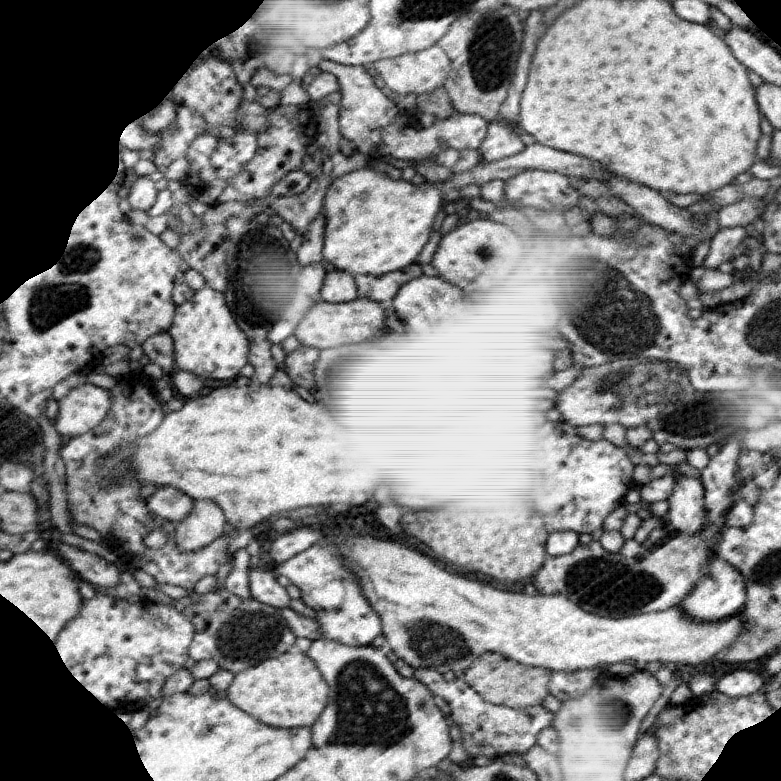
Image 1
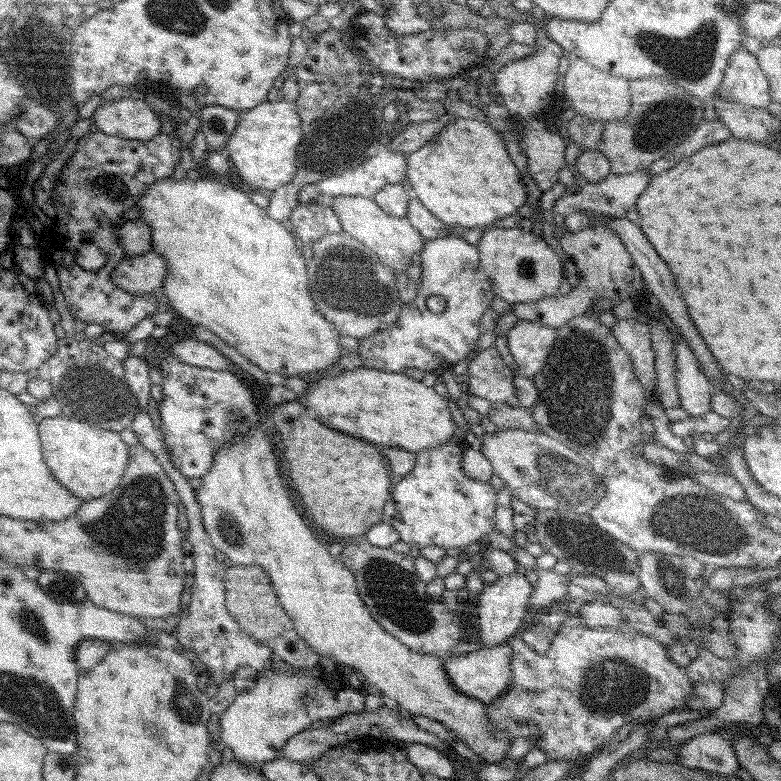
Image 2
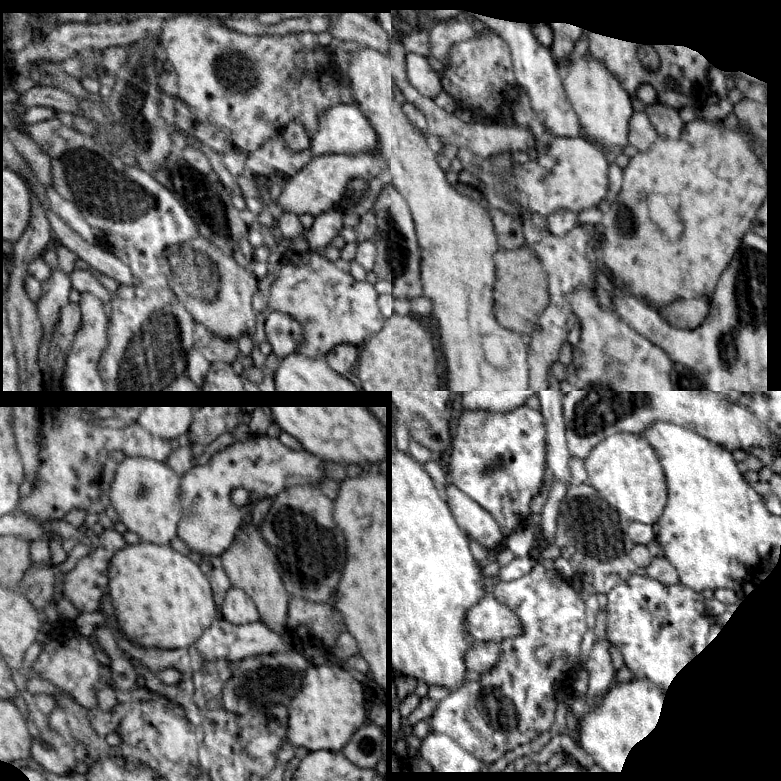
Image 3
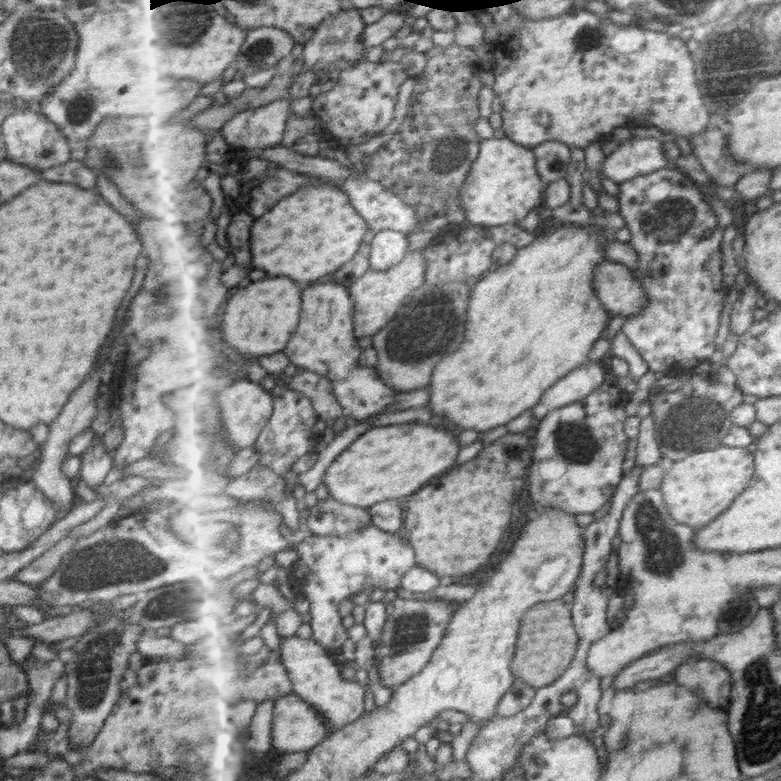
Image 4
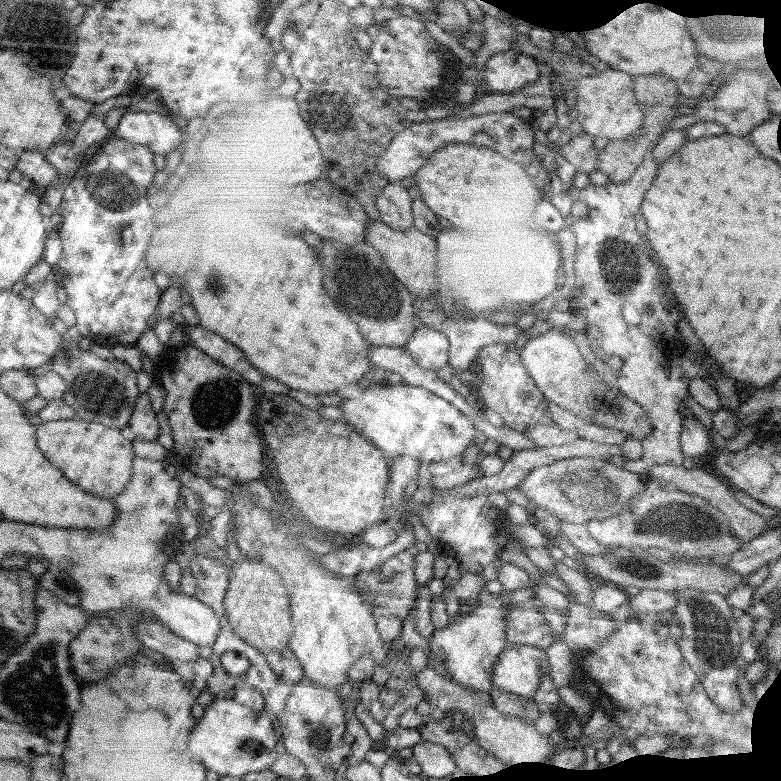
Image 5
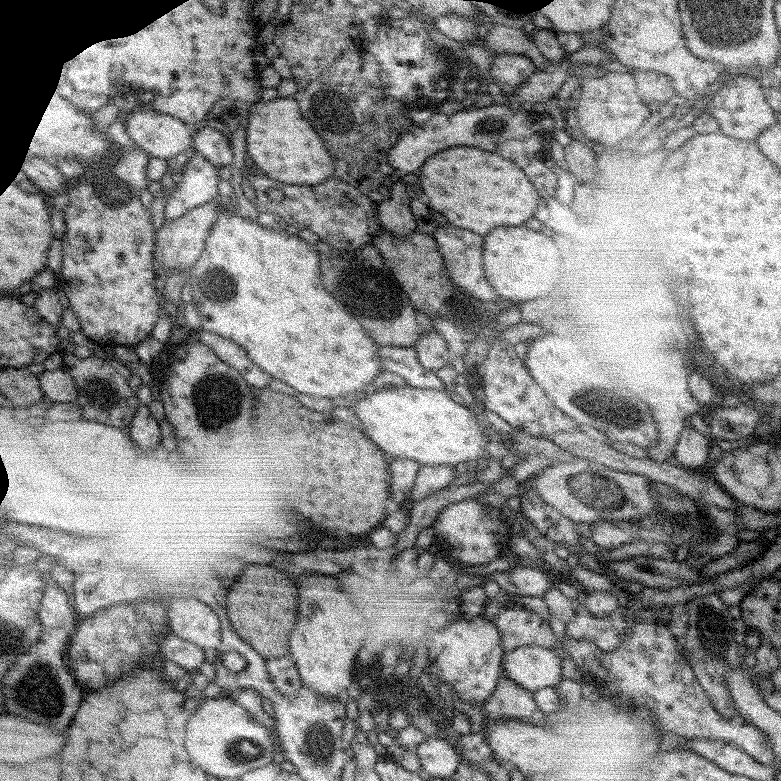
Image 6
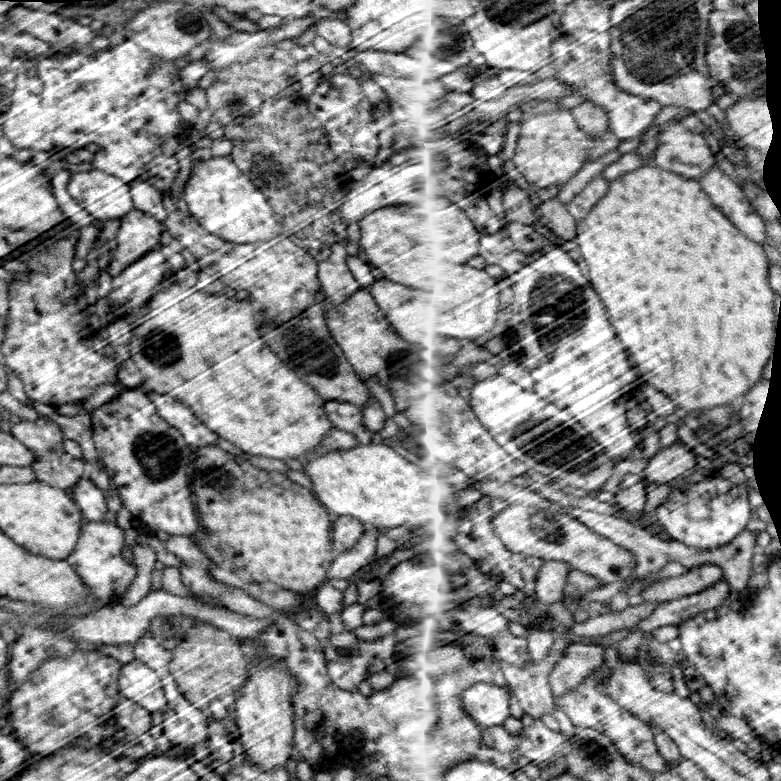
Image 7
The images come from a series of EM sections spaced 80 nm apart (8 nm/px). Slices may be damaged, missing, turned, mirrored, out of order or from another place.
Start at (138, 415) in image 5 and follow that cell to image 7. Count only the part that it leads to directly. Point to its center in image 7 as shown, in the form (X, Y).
(92, 500)

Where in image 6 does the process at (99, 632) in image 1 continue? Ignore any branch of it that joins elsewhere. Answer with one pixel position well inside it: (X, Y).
(4, 332)

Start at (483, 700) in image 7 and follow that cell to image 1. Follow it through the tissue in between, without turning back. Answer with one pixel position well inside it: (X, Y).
(720, 592)

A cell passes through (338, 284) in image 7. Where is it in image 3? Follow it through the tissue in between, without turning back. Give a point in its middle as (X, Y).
(237, 607)

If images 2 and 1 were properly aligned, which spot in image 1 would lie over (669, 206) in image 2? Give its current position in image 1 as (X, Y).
(549, 110)

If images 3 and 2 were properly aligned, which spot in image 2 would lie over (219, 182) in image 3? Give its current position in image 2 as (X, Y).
(589, 576)

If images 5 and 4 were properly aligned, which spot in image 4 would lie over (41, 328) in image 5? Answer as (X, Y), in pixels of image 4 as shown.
(744, 355)

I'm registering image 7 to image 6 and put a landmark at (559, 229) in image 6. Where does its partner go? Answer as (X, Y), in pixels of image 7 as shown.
(497, 266)

